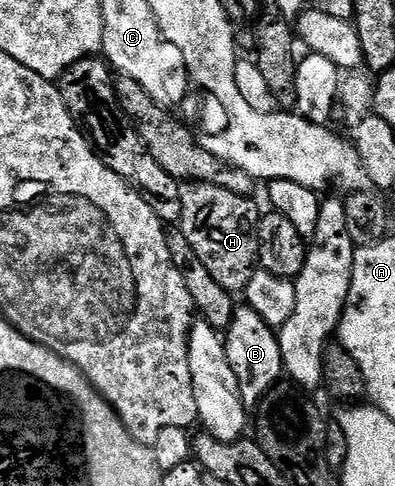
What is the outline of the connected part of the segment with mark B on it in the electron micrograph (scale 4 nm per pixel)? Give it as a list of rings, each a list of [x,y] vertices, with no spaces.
[[[244,303],[237,308],[232,317],[224,337],[224,346],[226,359],[230,359],[230,367],[234,367],[234,375],[238,379],[238,391],[242,395],[242,403],[249,411],[255,410],[265,395],[281,380],[284,373],[284,360],[277,330],[269,326],[258,311]]]

